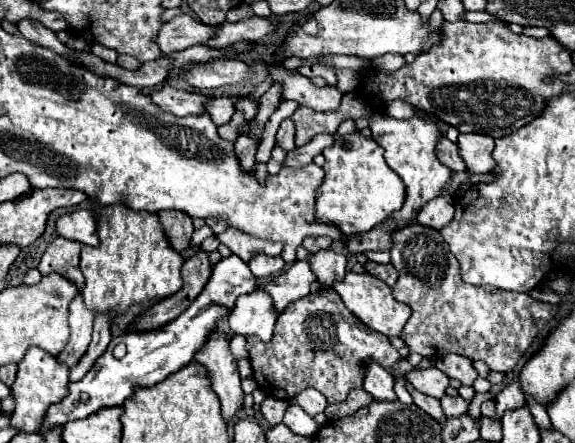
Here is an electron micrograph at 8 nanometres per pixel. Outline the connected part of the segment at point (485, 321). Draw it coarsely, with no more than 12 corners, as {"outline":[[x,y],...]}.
{"outline":[[394,232],[410,352],[512,372],[556,306],[466,284],[440,232]]}

